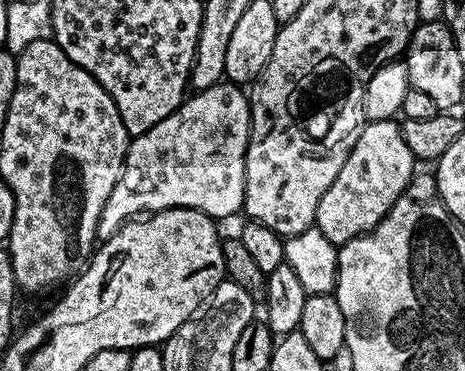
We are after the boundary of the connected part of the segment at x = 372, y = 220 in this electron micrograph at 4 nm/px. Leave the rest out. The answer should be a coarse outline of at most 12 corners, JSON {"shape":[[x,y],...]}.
{"shape":[[396,120],[356,134],[319,199],[335,246],[367,233],[415,172]]}

